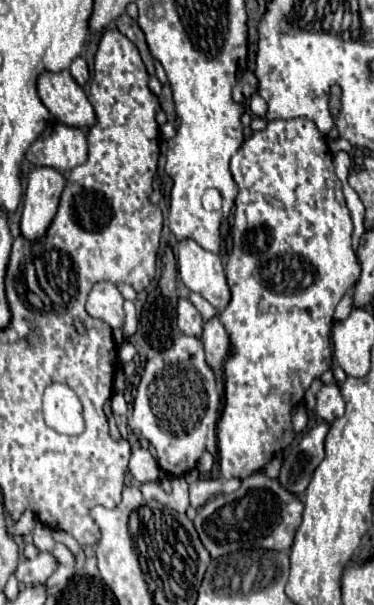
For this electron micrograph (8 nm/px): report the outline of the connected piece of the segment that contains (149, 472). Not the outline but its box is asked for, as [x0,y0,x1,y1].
[128,448,160,482]

